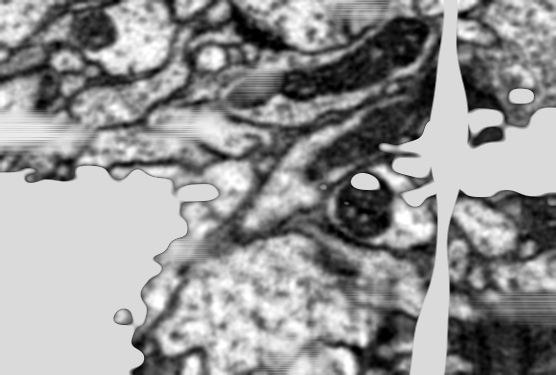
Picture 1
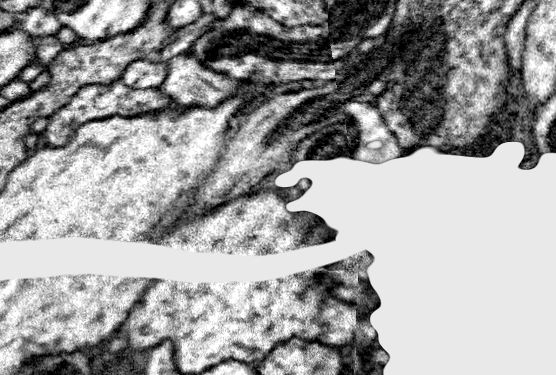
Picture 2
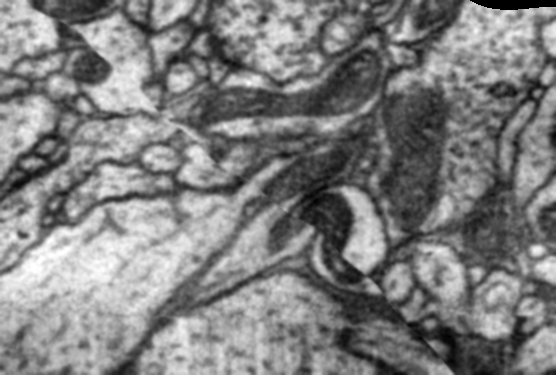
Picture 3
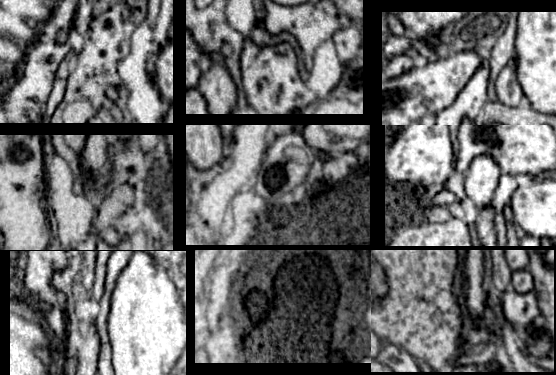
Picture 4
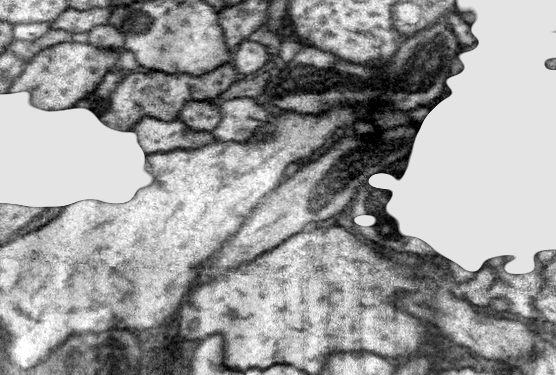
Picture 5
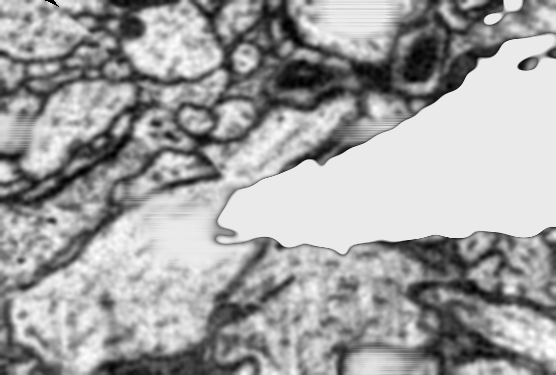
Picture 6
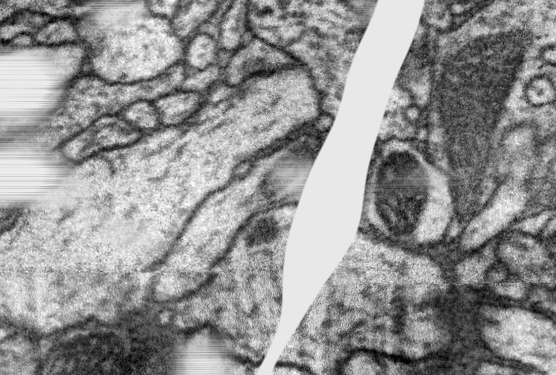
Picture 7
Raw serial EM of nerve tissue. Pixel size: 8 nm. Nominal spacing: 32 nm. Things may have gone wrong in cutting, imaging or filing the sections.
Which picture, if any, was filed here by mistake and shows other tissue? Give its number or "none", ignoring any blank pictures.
4

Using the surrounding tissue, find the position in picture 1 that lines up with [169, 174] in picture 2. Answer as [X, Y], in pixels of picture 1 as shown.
[196, 216]

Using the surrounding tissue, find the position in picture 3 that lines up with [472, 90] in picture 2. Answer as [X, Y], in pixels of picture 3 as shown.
[463, 180]

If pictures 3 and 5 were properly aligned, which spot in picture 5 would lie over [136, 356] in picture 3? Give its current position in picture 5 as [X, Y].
[177, 312]

